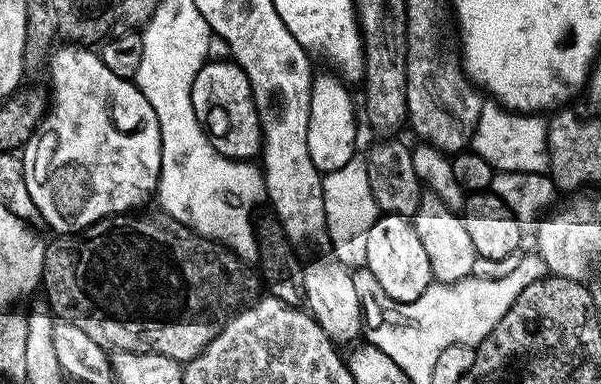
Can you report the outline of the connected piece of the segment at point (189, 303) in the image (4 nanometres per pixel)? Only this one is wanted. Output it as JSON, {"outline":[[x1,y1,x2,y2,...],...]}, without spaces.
{"outline":[[147,211,102,217,82,233,48,240,43,251,41,293,47,296,46,304,60,322,73,324,107,351,156,353,186,363,211,342,228,318,248,304,251,273,227,246,199,236,168,213,143,212]]}

